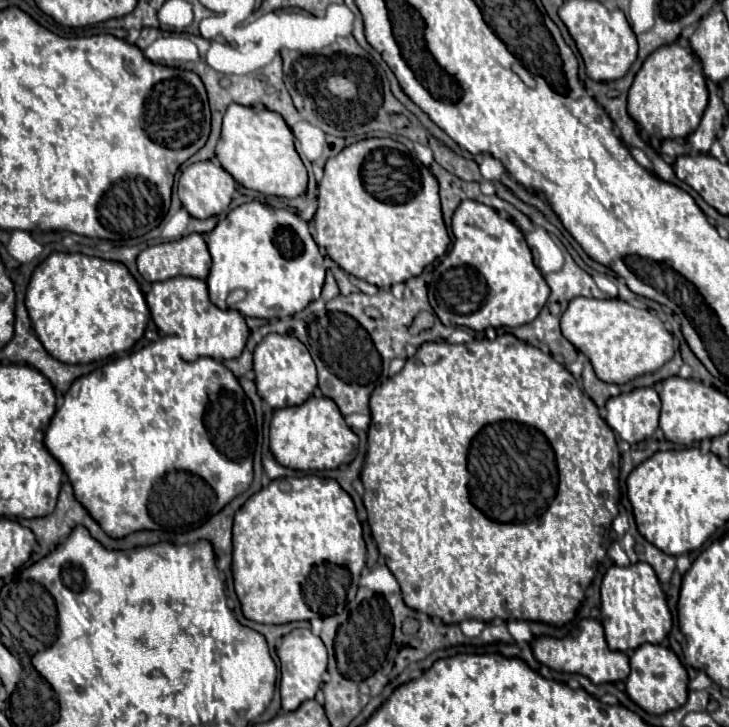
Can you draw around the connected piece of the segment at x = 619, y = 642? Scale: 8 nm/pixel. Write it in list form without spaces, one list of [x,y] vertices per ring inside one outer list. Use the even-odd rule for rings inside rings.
[[[645,562],[631,566],[611,566],[601,584],[601,624],[605,628],[605,638],[611,650],[635,650],[637,646],[651,642],[661,644],[661,640],[671,630],[671,612],[661,590],[659,578],[653,568]]]

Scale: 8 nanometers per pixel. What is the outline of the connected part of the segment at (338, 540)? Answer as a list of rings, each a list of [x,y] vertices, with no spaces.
[[[315,474],[309,476],[293,476],[293,478],[277,478],[267,488],[255,492],[237,512],[233,524],[233,578],[235,578],[235,592],[241,602],[241,610],[245,618],[263,622],[263,624],[287,624],[293,620],[311,620],[323,618],[329,614],[339,614],[347,602],[351,602],[359,588],[359,576],[365,568],[365,542],[361,532],[361,522],[355,512],[355,504],[351,496],[333,480],[333,478],[319,478]]]

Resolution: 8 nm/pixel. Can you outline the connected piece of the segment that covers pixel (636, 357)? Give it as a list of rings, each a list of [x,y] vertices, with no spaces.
[[[573,298],[561,316],[561,332],[591,360],[597,378],[613,384],[657,372],[675,354],[675,340],[665,324],[647,310],[639,310],[619,298]]]

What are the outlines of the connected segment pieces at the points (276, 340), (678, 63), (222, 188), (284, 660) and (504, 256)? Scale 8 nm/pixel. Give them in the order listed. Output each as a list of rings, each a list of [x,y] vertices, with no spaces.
[[[267,334],[255,348],[255,384],[259,396],[271,406],[271,408],[285,408],[285,406],[297,406],[305,402],[315,386],[317,386],[317,370],[315,362],[305,348],[305,344],[295,336],[283,336],[283,334]]]
[[[679,44],[657,48],[643,62],[629,90],[629,116],[657,138],[687,138],[707,108],[707,84],[697,56]]]
[[[205,160],[181,172],[177,194],[193,218],[211,218],[229,208],[235,188],[235,178],[217,160]]]
[[[293,630],[283,636],[283,642],[277,650],[281,660],[281,702],[283,710],[297,710],[297,706],[309,698],[315,698],[315,692],[321,686],[321,676],[327,670],[327,650],[319,636],[311,630]]]
[[[463,200],[453,214],[455,242],[447,256],[433,272],[433,286],[429,286],[429,302],[445,326],[467,326],[471,330],[485,330],[489,326],[523,326],[535,320],[549,298],[549,286],[533,262],[533,254],[525,234],[511,218],[501,218],[497,210],[475,202]]]

